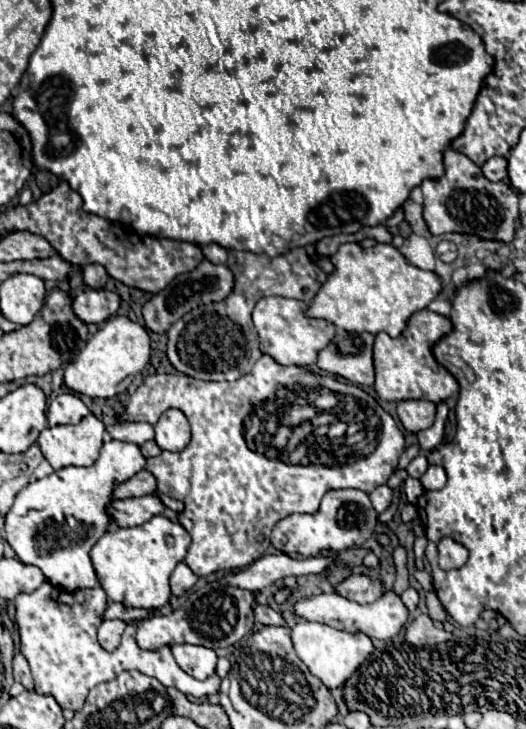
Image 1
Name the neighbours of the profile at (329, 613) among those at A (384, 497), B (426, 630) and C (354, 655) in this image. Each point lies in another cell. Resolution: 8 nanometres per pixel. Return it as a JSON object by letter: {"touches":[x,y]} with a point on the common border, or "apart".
{"A":"apart","B":{"touches":[406,624]},"C":{"touches":[337,628]}}

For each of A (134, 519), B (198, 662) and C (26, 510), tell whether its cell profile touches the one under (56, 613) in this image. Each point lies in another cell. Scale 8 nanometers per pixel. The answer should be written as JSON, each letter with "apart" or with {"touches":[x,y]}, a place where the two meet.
{"A":"apart","B":{"touches":[185,671]},"C":{"touches":[67,589]}}

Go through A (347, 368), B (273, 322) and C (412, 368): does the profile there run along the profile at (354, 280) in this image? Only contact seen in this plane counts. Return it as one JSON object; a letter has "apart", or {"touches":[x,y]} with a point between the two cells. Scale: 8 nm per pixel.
{"A":{"touches":[355,332]},"B":{"touches":[318,318]},"C":{"touches":[404,325]}}

